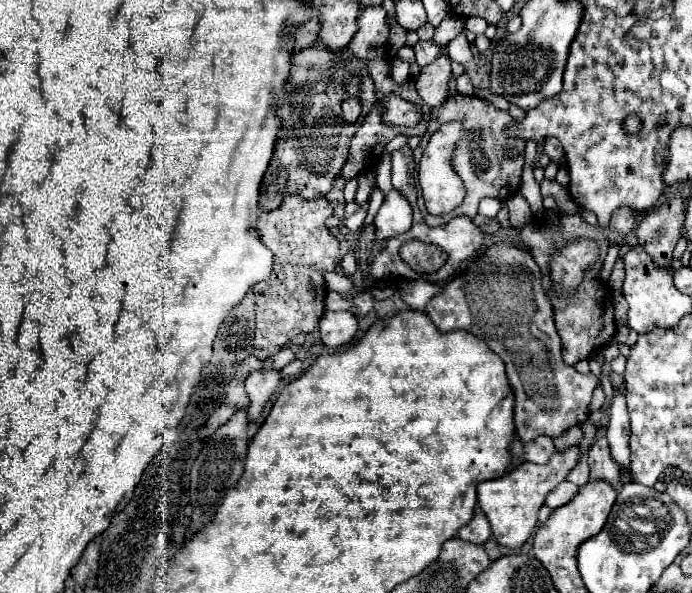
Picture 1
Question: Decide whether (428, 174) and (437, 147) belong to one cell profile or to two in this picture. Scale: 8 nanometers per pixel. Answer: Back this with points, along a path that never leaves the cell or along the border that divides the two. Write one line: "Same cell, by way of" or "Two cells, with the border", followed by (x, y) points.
Same cell, by way of (436, 161)

